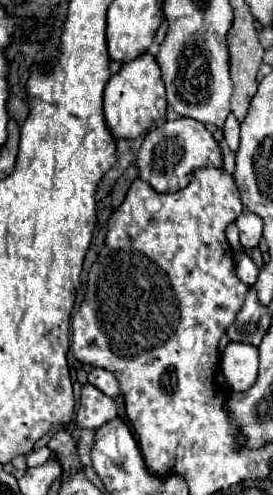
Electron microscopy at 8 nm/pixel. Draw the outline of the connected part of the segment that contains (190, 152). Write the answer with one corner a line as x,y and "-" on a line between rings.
193,118
167,120
165,124
149,130
137,152
139,176
145,182
149,182
157,192
177,192
191,182
191,176
197,168
205,166
219,168
221,164
223,164
223,154
217,140
205,128
203,122

